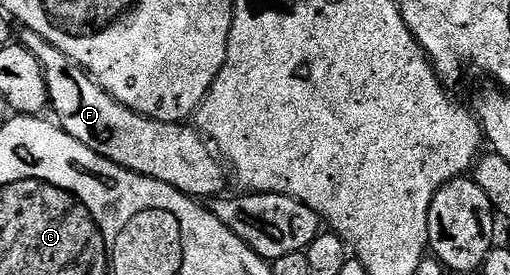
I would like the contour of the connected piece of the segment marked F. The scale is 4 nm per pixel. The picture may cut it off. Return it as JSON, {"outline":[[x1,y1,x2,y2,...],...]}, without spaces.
{"outline":[[23,30,21,36,21,44,33,52,33,56,37,56,43,69,45,84,49,88,50,113,55,113,54,121,65,133,73,136,73,140,85,144,85,148,121,168,161,184,169,184,190,198,210,200,224,193,223,178,219,175,220,159,198,129,187,124,153,120,133,112,109,96,109,92,101,89,90,74,69,60,69,56,37,36,37,32]]}

